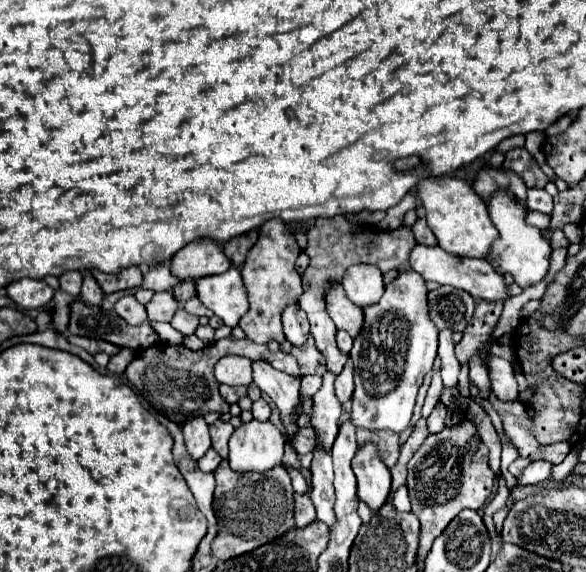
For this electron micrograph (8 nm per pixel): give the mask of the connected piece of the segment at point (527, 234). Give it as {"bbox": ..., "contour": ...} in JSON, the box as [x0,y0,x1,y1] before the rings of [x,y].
{"bbox":[488,193,550,287],"contour":[[[498,193],[490,203],[488,203],[490,215],[492,215],[492,223],[496,225],[496,229],[500,231],[500,239],[498,243],[494,243],[494,251],[490,253],[490,263],[494,263],[494,267],[498,267],[498,271],[502,273],[512,273],[514,281],[520,287],[530,287],[538,281],[542,281],[548,273],[548,259],[550,259],[550,243],[542,237],[540,229],[526,225],[524,215],[526,209],[518,207],[514,203],[514,199],[510,199],[510,195],[506,193]]]}

